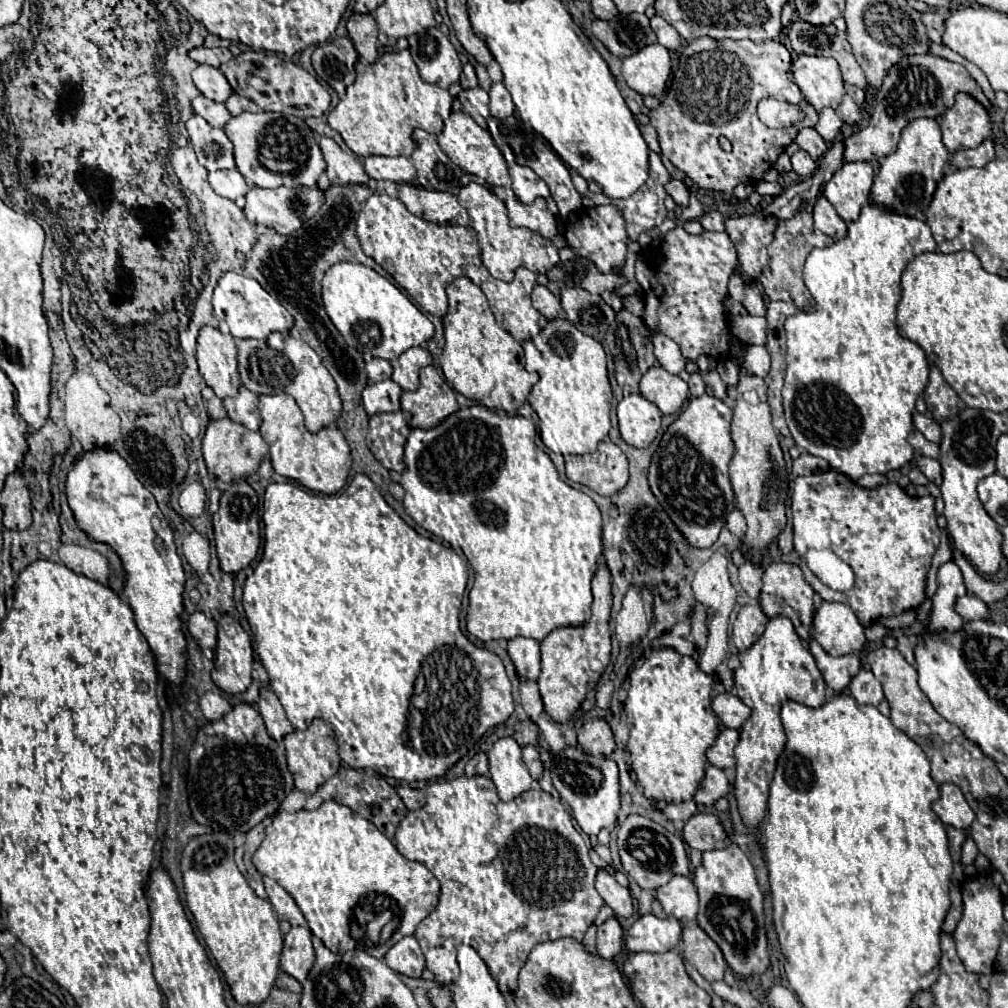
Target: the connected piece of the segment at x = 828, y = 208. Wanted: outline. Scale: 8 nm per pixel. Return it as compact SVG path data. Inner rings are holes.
M821 195L817 199L815 209L813 209L813 217L815 217L815 227L819 231L823 231L825 235L829 235L831 239L845 239L847 223L837 215L837 211L827 201L827 197Z

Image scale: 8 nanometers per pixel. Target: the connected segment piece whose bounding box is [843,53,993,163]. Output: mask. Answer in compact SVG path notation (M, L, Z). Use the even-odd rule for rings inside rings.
M931 53L901 57L901 61L893 65L889 75L885 77L883 87L877 91L877 99L875 99L877 107L871 115L869 125L843 141L843 161L845 163L847 161L873 161L873 159L887 157L889 153L897 149L899 135L905 129L905 125L921 117L939 119L943 115L941 111L953 107L957 93L969 93L971 97L977 97L977 101L981 101L985 109L989 111L993 109L993 103L983 95L981 87L975 83L975 79L969 75L969 71L963 65L951 63ZM925 109L937 111L937 113L927 113Z

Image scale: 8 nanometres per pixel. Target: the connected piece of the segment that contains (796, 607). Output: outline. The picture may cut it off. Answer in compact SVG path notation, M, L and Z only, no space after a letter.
M769 563L765 567L765 577L763 577L763 589L761 589L761 597L759 597L759 605L763 609L763 613L773 619L777 615L789 617L795 625L795 631L801 639L809 639L811 637L811 623L813 623L813 597L815 591L813 587L803 579L803 573L797 565L789 565L789 563Z

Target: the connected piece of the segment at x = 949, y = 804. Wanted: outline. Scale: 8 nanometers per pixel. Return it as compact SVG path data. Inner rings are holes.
M953 783L941 785L941 797L933 803L933 811L945 825L953 825L957 829L969 829L975 813L967 805L961 789Z

